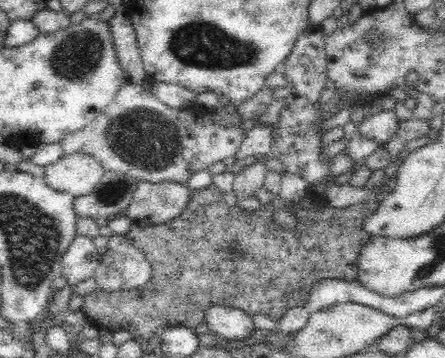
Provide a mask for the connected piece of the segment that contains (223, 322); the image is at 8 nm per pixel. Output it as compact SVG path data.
M213 306L205 309L205 319L209 331L216 333L218 339L245 339L255 325L252 316L246 311L233 308Z

